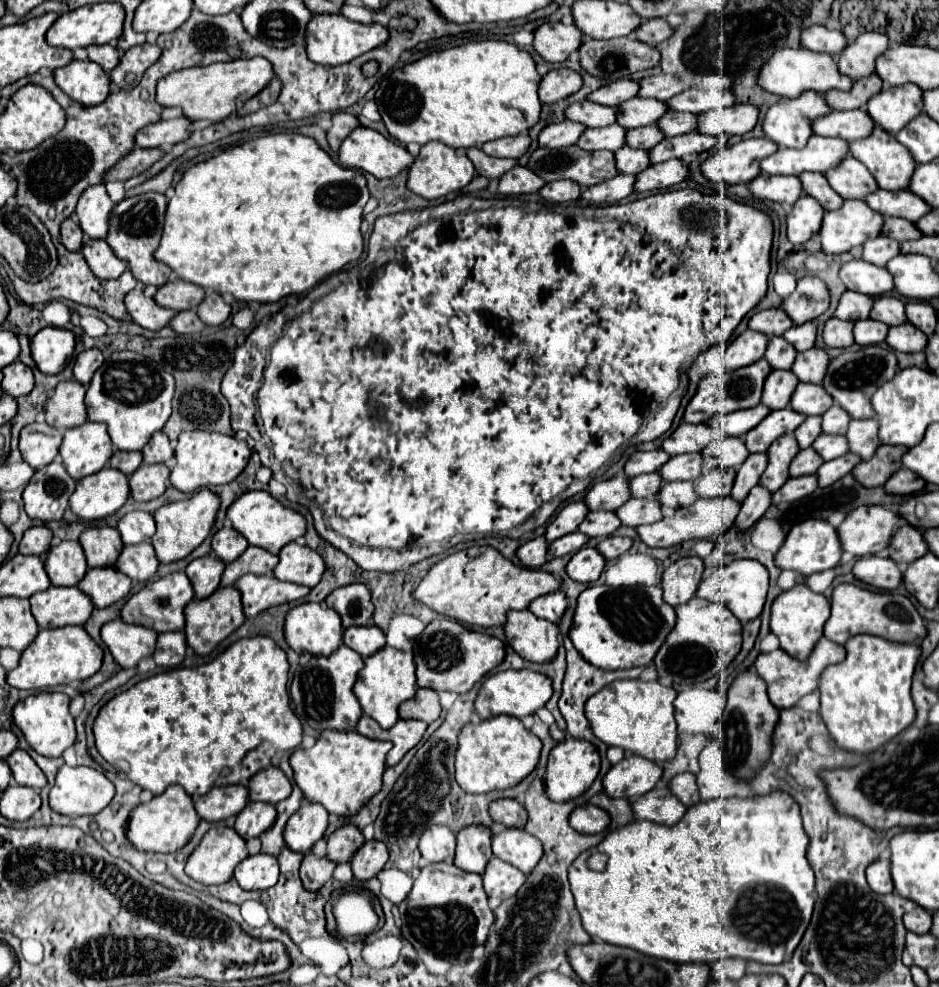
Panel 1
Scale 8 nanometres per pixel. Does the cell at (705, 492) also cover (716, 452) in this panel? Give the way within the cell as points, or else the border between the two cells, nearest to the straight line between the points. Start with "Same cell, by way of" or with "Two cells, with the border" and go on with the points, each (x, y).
Two cells, with the border (702, 474), (706, 474), (708, 470), (720, 468), (720, 478), (722, 478), (722, 468), (725, 470), (726, 468), (738, 468)

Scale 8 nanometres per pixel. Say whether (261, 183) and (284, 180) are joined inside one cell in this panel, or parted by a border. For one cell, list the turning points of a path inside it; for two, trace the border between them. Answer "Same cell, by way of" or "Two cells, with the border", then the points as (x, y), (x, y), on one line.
Same cell, by way of (273, 181)

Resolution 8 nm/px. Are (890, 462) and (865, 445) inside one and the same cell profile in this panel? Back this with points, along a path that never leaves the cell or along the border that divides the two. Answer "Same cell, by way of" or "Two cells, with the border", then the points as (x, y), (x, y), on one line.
Two cells, with the border (861, 461), (871, 460), (872, 456), (874, 456), (876, 450), (879, 448), (879, 445), (881, 445)

